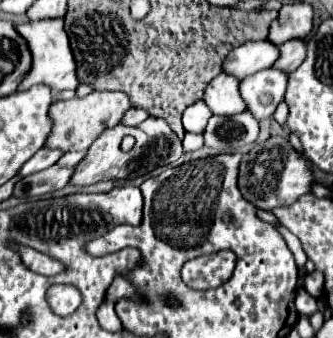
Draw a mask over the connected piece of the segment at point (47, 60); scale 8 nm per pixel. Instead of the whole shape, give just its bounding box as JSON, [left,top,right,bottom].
[17,19,79,91]

